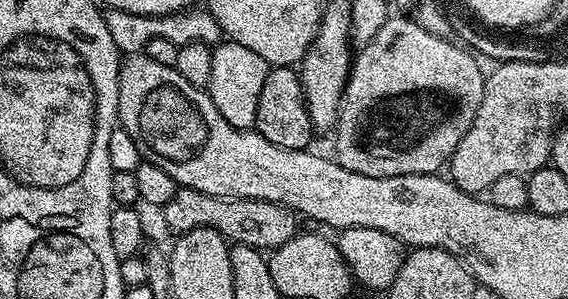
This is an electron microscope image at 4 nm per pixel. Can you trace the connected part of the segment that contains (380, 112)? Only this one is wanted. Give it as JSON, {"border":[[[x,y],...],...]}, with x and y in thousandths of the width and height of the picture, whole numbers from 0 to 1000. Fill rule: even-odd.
{"border":[[[718,57],[718,64],[685,60],[674,84],[674,97],[667,97],[667,110],[660,110],[660,124],[653,124],[650,147],[627,174],[614,227],[614,268],[607,278],[607,324],[600,334],[600,371],[593,381],[590,415],[590,441],[593,438],[590,528],[593,545],[604,552],[604,565],[618,565],[618,579],[639,579],[646,592],[759,585],[775,575],[778,569],[775,559],[782,545],[785,555],[796,535],[798,505],[808,485],[808,472],[815,472],[822,431],[829,431],[829,418],[843,378],[843,351],[850,338],[856,241],[847,237],[838,194],[842,197],[842,187],[831,167],[813,154],[810,140],[752,107],[727,57]]]}

